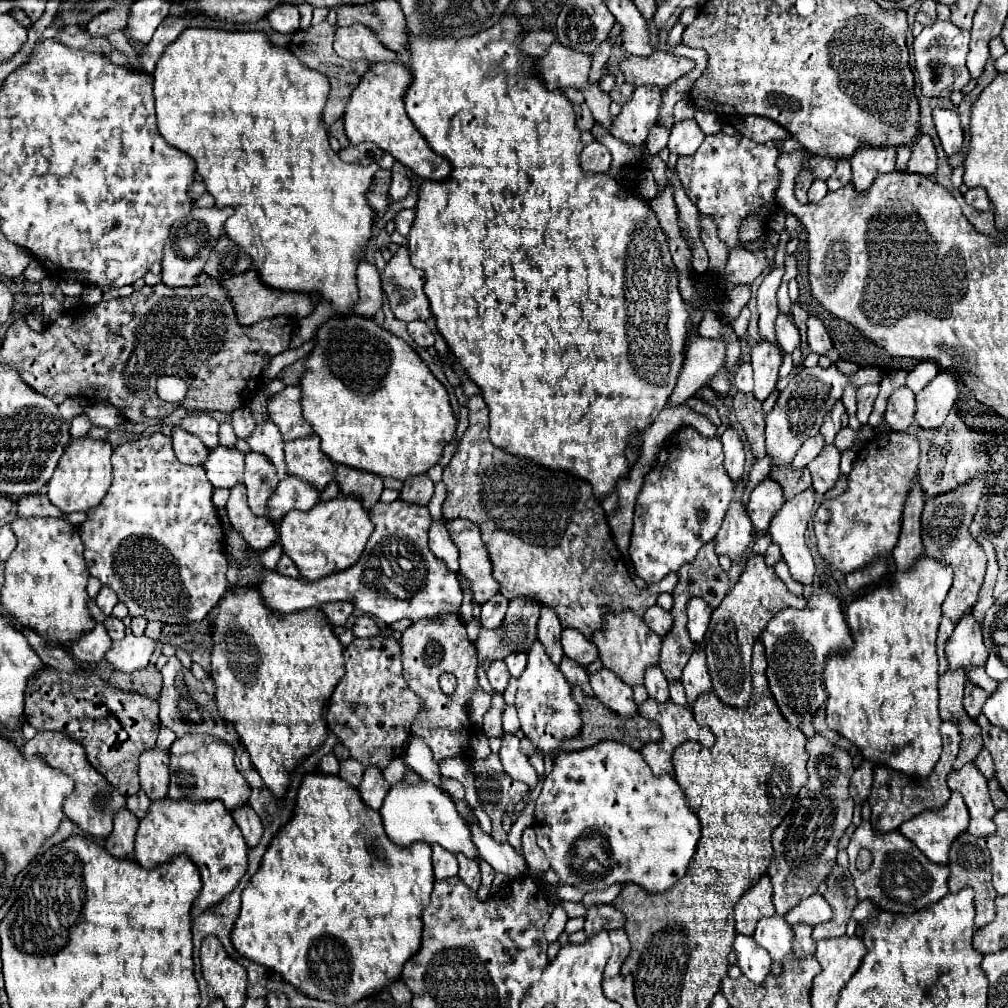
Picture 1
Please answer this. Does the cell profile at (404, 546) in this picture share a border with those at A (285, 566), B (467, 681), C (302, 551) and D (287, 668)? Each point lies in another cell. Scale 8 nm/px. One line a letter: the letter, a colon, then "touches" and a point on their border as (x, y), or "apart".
A: touches (286, 575)
B: touches (436, 616)
C: touches (355, 562)
D: touches (277, 610)

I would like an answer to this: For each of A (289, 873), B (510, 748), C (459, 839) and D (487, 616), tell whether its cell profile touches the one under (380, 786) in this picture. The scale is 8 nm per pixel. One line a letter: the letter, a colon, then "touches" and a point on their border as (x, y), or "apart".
A: touches (365, 802)
B: apart
C: touches (384, 798)
D: apart

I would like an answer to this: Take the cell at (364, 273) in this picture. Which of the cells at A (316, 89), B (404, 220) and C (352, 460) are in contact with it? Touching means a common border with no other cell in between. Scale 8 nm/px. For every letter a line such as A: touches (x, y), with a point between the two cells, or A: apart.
A: touches (356, 283)
B: apart
C: touches (361, 314)

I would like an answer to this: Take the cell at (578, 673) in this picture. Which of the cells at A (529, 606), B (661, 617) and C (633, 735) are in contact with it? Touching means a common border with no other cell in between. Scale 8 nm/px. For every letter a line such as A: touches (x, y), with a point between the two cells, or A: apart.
A: apart
B: apart
C: touches (583, 690)

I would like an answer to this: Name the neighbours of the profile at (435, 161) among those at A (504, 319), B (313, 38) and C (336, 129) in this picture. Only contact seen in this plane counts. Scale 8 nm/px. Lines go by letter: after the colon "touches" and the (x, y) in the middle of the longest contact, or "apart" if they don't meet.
A: touches (422, 134)
B: touches (353, 90)
C: touches (344, 130)

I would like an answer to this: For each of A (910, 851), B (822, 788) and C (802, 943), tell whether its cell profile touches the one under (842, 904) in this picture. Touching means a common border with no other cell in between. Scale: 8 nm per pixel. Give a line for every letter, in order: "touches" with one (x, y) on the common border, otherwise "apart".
A: touches (853, 883)
B: touches (830, 871)
C: touches (811, 936)

